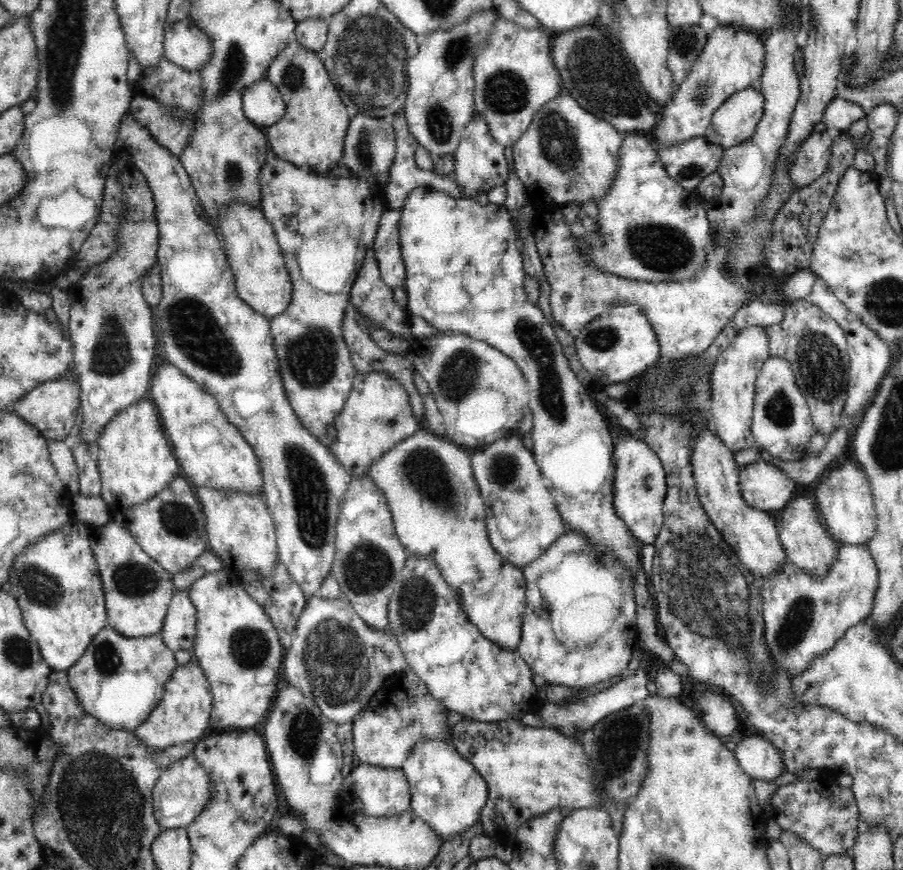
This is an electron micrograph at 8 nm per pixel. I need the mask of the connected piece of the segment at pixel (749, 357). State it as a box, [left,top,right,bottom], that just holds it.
[711,326,770,451]

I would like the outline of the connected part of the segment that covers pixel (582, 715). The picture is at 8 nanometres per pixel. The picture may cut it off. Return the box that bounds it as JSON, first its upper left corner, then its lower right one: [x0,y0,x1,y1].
[540,666,648,734]

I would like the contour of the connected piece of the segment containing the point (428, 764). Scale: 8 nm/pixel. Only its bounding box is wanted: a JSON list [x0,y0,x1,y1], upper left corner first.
[402,740,489,842]

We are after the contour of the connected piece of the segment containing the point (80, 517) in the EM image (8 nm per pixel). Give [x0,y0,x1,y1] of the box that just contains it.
[72,493,114,527]

